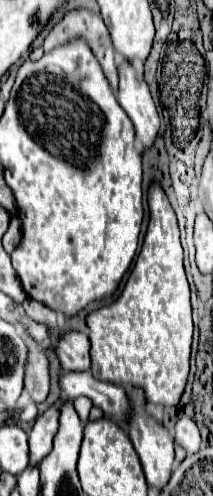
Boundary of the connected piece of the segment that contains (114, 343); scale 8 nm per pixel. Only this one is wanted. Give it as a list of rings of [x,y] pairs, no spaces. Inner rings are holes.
[[[161,184],[149,186],[149,226],[143,248],[127,278],[121,296],[87,314],[91,340],[91,370],[97,380],[123,388],[141,386],[151,404],[175,406],[189,374],[193,338],[189,284],[183,270],[183,250],[177,216]]]

